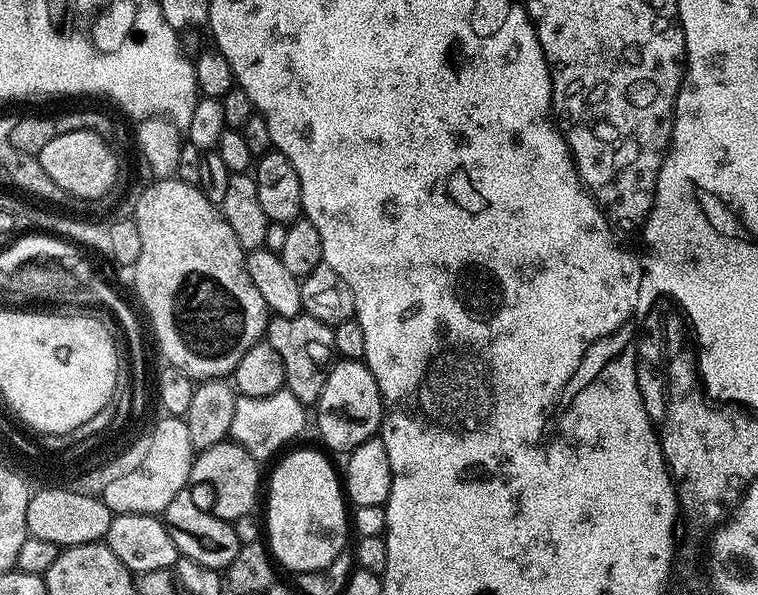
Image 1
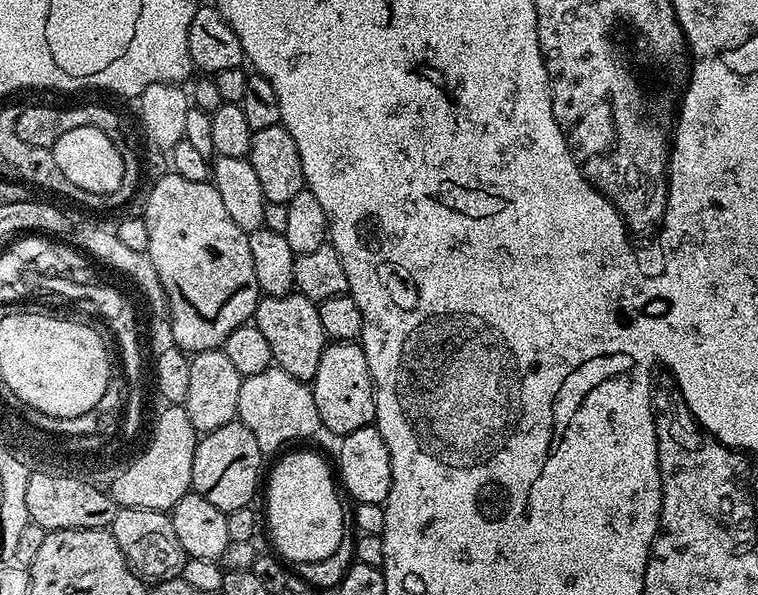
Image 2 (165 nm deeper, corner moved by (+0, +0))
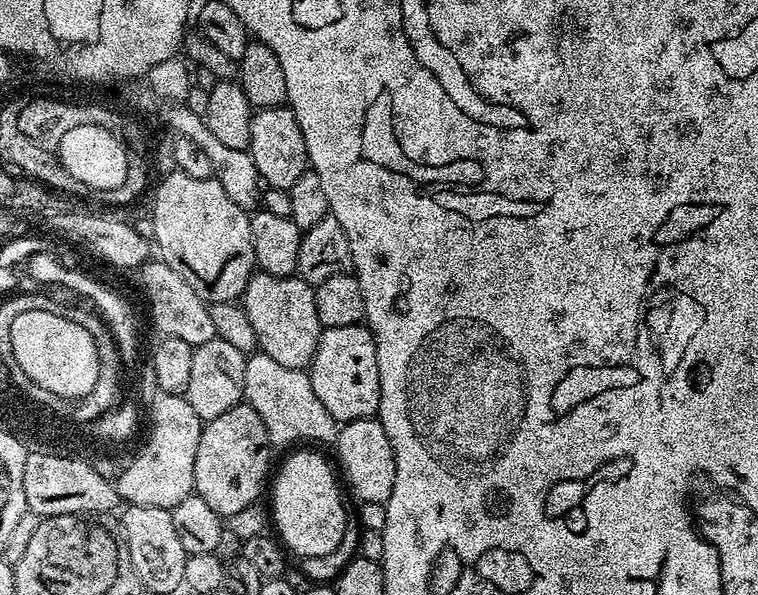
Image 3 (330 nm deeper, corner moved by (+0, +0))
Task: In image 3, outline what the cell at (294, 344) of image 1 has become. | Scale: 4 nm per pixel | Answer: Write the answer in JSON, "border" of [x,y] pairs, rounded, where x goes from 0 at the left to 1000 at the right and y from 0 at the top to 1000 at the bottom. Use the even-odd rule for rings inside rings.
{"border":[[[344,455],[332,462],[319,509],[325,534],[330,534],[330,543],[335,546],[338,585],[347,597],[384,618],[401,622],[410,613],[425,556],[420,541],[420,521],[414,514],[416,492],[416,482],[392,462],[361,467]]]}

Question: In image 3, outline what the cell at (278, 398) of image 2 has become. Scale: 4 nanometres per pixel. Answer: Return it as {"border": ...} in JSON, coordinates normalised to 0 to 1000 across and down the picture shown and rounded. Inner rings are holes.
{"border":[[[332,595],[323,603],[322,672],[346,703],[355,748],[391,746],[394,739],[418,739],[422,746],[442,748],[446,709],[420,676],[412,634],[405,624],[361,608],[347,595]]]}

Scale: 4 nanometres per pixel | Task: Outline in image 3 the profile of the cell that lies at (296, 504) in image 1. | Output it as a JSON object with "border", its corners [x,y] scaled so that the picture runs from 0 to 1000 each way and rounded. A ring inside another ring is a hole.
{"border":[[[391,760],[371,783],[364,808],[361,808],[363,800],[358,808],[356,867],[361,876],[361,887],[364,881],[363,892],[376,923],[381,929],[392,928],[392,936],[435,931],[435,924],[441,924],[441,918],[451,911],[451,897],[456,891],[456,864],[460,855],[449,835],[450,815],[446,812],[441,787],[439,793],[437,783],[420,761]]]}

